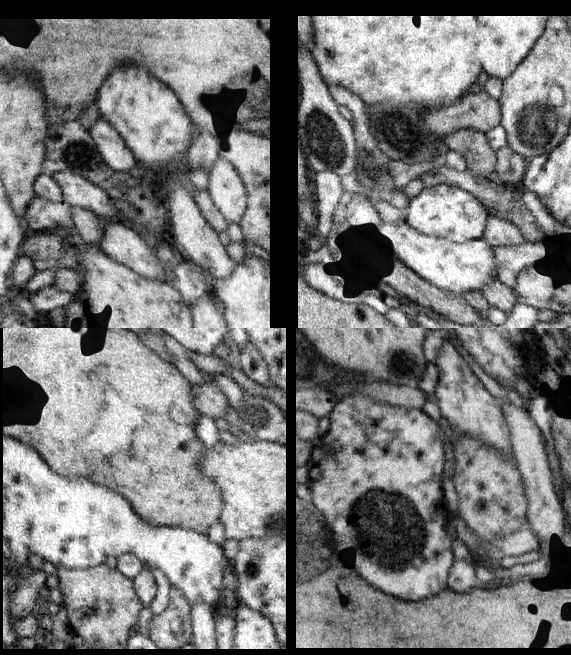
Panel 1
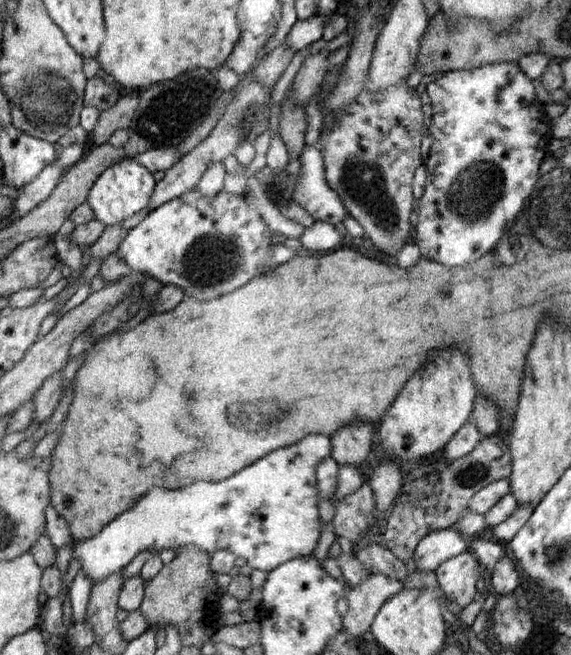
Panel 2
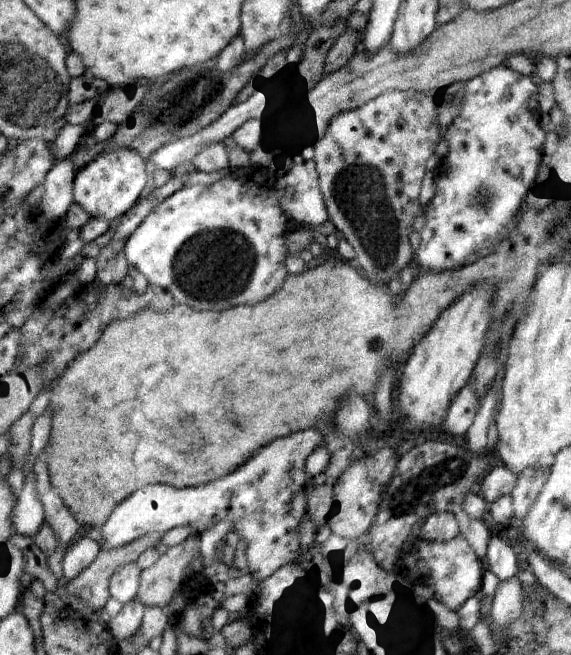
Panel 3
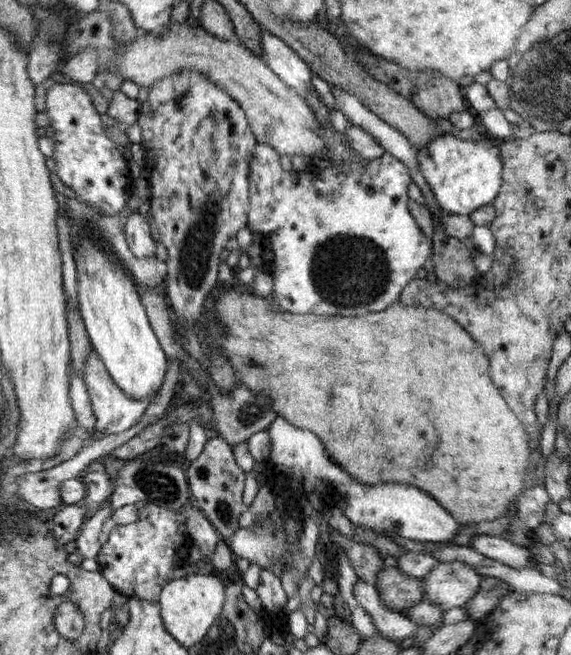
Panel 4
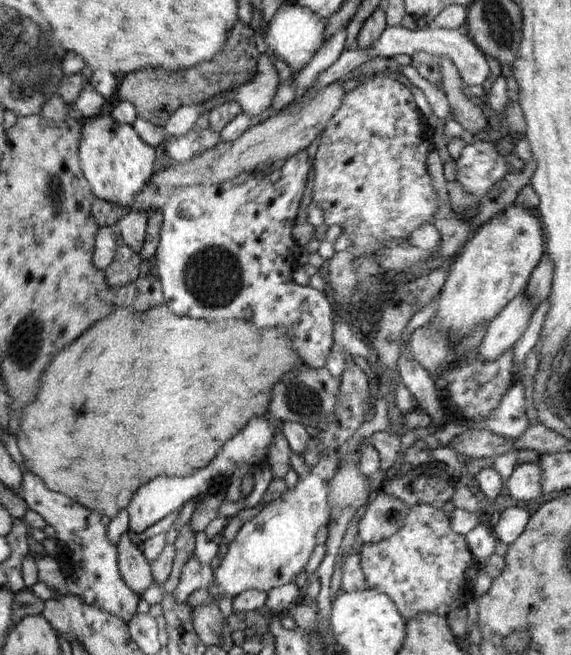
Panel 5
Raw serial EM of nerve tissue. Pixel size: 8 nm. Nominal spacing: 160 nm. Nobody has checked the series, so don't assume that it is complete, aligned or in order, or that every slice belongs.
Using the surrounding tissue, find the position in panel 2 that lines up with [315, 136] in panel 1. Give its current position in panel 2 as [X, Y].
[259, 115]

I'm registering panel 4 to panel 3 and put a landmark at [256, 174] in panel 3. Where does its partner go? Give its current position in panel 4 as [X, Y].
[311, 176]

